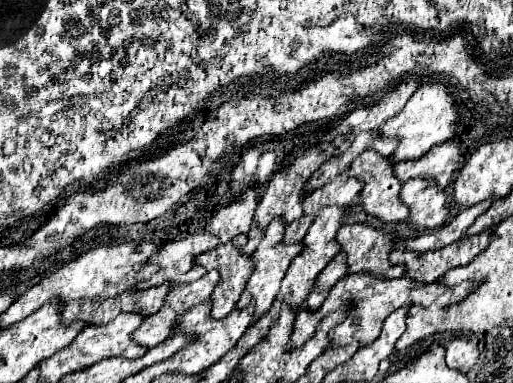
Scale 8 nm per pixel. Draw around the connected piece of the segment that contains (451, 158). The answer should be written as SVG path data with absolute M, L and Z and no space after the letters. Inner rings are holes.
M443 142L433 146L423 158L397 162L393 166L393 174L399 182L407 182L411 178L431 178L437 188L447 188L447 184L455 178L459 168L459 146L455 142Z

